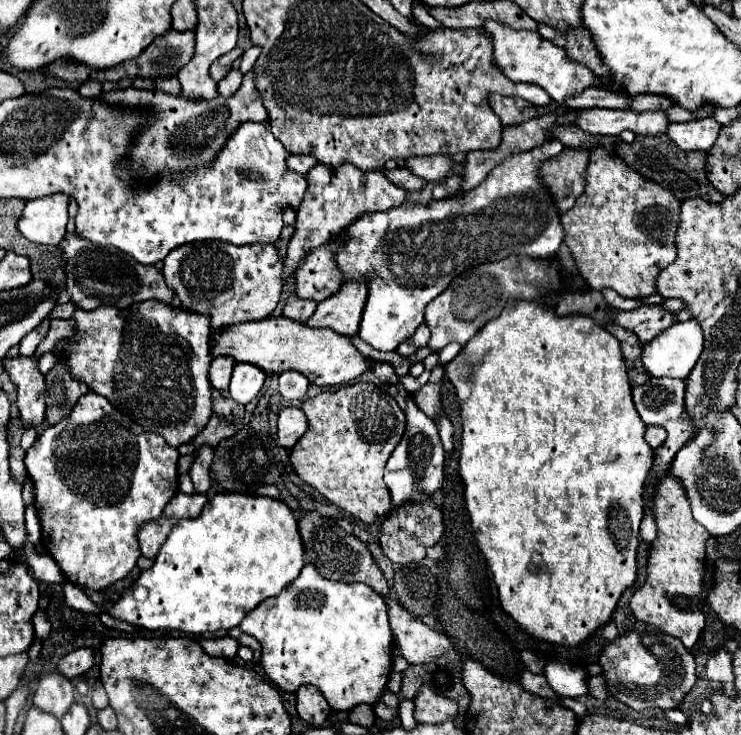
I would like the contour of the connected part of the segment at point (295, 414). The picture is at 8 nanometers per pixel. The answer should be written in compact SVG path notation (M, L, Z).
M284 407L278 412L278 443L286 449L308 431L308 419L298 407Z

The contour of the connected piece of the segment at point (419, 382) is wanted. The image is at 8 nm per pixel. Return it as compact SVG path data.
M424 371L424 373L422 373L419 377L416 377L416 379L414 379L414 377L410 377L410 375L400 377L400 383L402 383L402 385L410 391L410 393L414 393L416 389L420 389L420 387L429 380L429 377L430 371Z

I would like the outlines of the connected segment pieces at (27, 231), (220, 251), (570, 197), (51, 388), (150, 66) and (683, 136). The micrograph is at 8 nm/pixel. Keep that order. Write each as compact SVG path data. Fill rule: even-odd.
M54 193L52 197L26 201L18 231L32 243L58 245L66 235L70 195Z
M200 241L186 243L168 253L162 267L168 287L172 287L182 301L184 309L210 317L212 329L222 329L232 323L266 319L274 309L282 293L282 261L274 245L242 245L236 247L224 241Z
M566 147L560 155L540 165L540 175L550 185L552 197L562 213L568 211L576 203L576 197L580 197L580 193L586 189L584 173L588 169L588 161L588 149Z
M60 361L46 373L46 425L54 425L60 419L68 417L70 409L80 395L88 393L88 385L76 381L68 367Z
M168 29L168 33L152 41L140 57L132 59L132 77L174 77L176 71L192 57L194 35L194 29L184 33Z
M698 119L688 123L672 123L668 137L684 151L708 151L716 143L722 125L714 119Z

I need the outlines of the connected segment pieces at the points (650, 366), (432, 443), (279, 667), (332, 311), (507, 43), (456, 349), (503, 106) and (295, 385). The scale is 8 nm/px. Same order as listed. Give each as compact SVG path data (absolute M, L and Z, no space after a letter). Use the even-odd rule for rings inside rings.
M690 319L690 321L680 321L672 325L670 329L662 331L656 339L652 339L642 353L642 361L646 371L652 377L676 377L676 379L686 379L688 373L692 373L696 359L700 359L700 353L704 349L704 335L700 329L700 323Z
M408 399L406 409L406 433L398 447L394 449L392 457L386 463L384 471L384 483L390 489L392 507L400 507L404 503L422 503L430 499L438 489L442 489L444 483L444 447L438 437L436 423L426 417L412 399Z
M304 565L300 577L286 585L278 597L262 601L240 623L242 633L256 637L262 645L262 667L272 683L284 691L296 691L300 685L314 685L326 697L330 709L350 711L356 705L376 705L392 673L394 637L388 625L384 599L364 583L340 583L324 579L314 565Z
M346 281L338 293L324 299L314 315L306 321L310 327L330 327L340 335L356 335L366 303L366 283Z
M488 21L484 25L486 31L494 37L494 63L504 71L504 75L516 83L536 83L556 101L564 103L568 97L580 95L588 87L608 87L612 81L608 77L596 77L588 67L566 57L566 51L552 41L544 39L538 31L516 31L506 25Z
M450 343L450 345L446 345L444 349L440 349L436 355L438 355L438 359L440 359L440 365L446 365L448 361L452 361L458 353L460 353L460 345L458 343Z
M492 95L488 99L492 111L502 119L502 125L518 125L524 123L532 117L536 117L536 107L532 107L532 115L526 115L524 109L530 107L528 101L516 99L516 97L502 97L502 95Z
M286 371L280 375L280 395L284 399L302 399L308 391L308 379L298 371Z

